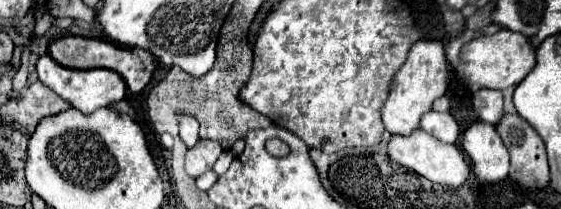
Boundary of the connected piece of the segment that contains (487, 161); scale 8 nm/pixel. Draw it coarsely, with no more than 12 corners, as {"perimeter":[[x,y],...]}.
{"perimeter":[[473,122],[461,146],[485,182],[509,174],[509,152],[489,122]]}

